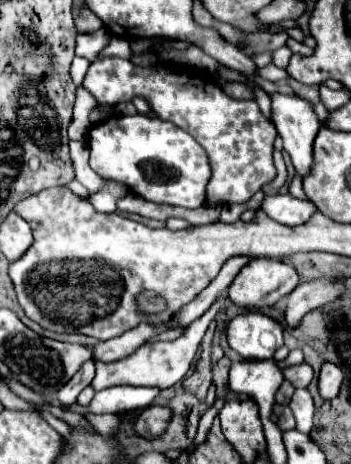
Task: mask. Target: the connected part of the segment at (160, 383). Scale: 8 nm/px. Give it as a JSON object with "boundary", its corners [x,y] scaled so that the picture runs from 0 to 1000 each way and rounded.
{"boundary":[[[632,631],[621,640],[621,653],[610,653],[610,662],[598,662],[570,688],[558,688],[536,709],[524,709],[524,718],[496,731],[496,735],[444,735],[444,739],[410,739],[382,765],[325,778],[325,782],[274,782],[274,813],[268,813],[268,843],[302,838],[302,834],[325,834],[325,830],[405,830],[405,834],[450,834],[450,838],[473,838],[490,834],[496,825],[507,825],[541,795],[547,774],[558,765],[558,752],[593,709],[593,696],[615,683],[615,675],[638,662],[644,653],[644,631]]]}

